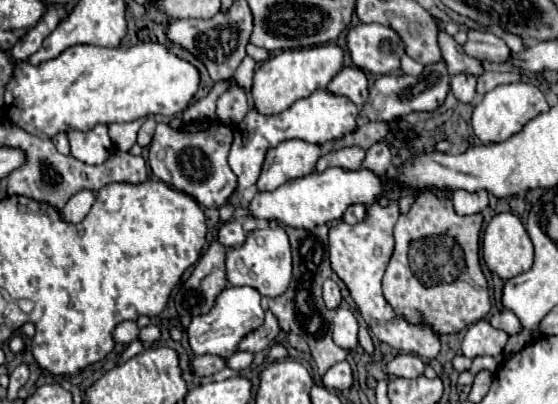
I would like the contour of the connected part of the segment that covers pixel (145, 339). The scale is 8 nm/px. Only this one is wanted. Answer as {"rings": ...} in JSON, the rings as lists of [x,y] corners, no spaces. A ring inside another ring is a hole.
{"rings":[[[148,325],[144,329],[140,329],[140,341],[142,343],[154,343],[160,339],[160,329],[156,325]]]}

